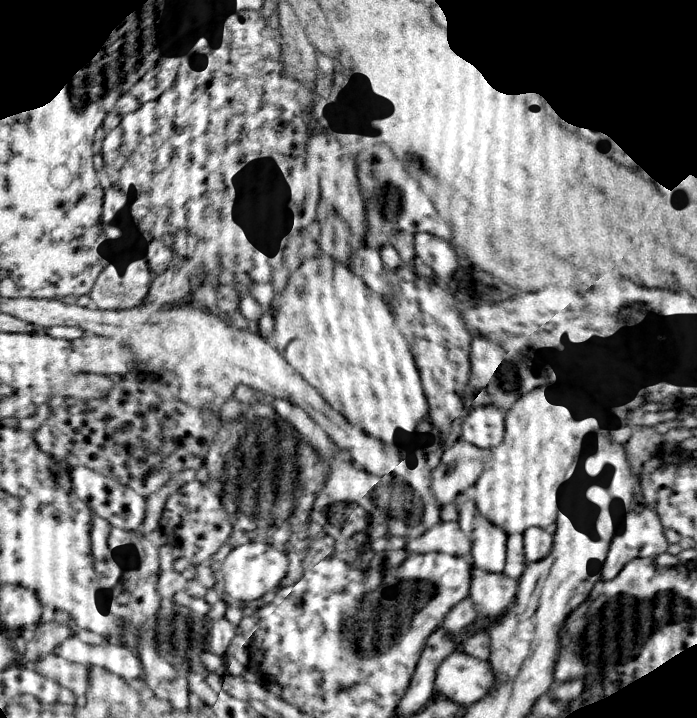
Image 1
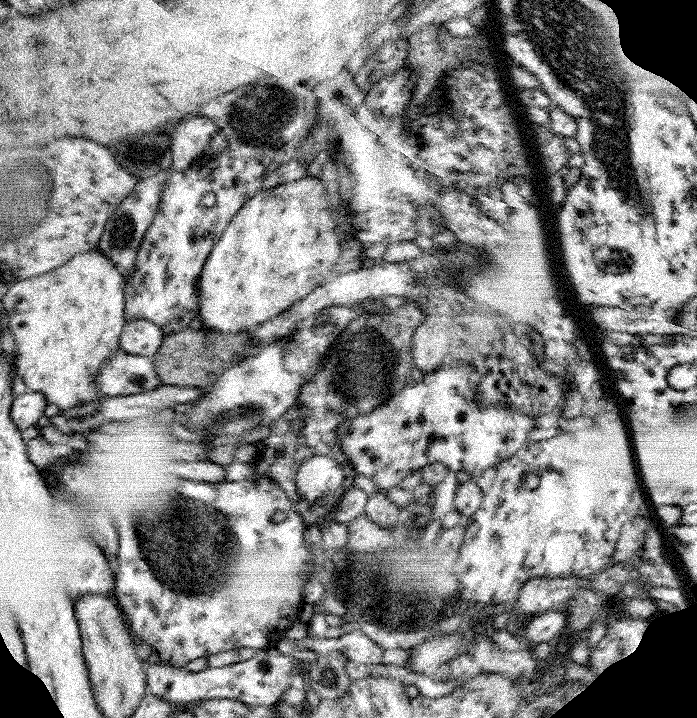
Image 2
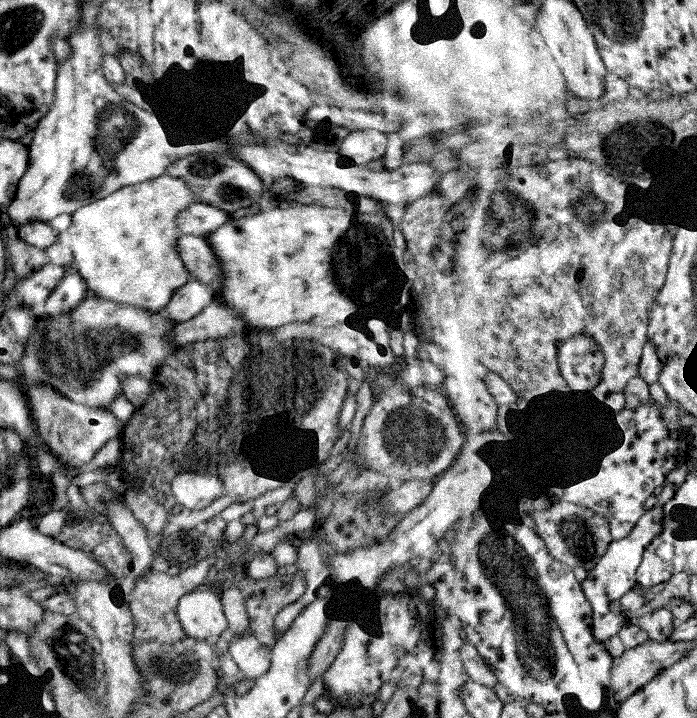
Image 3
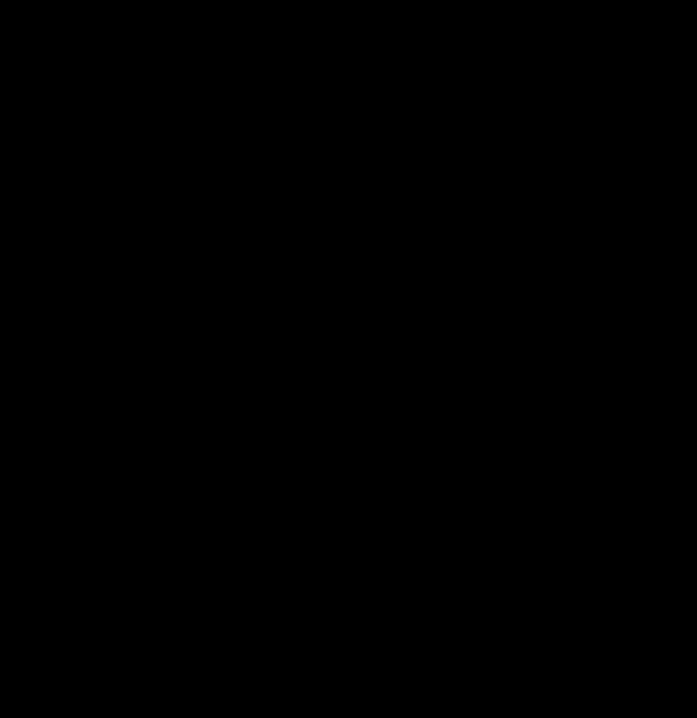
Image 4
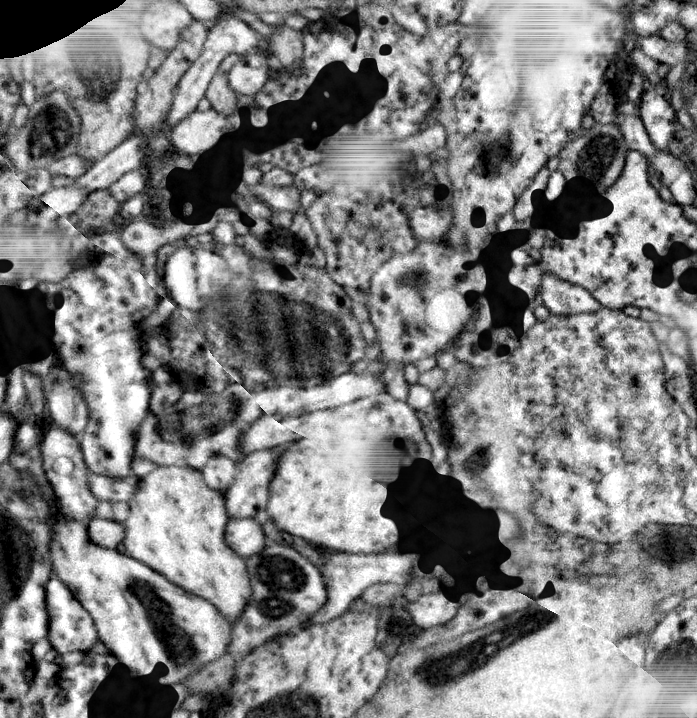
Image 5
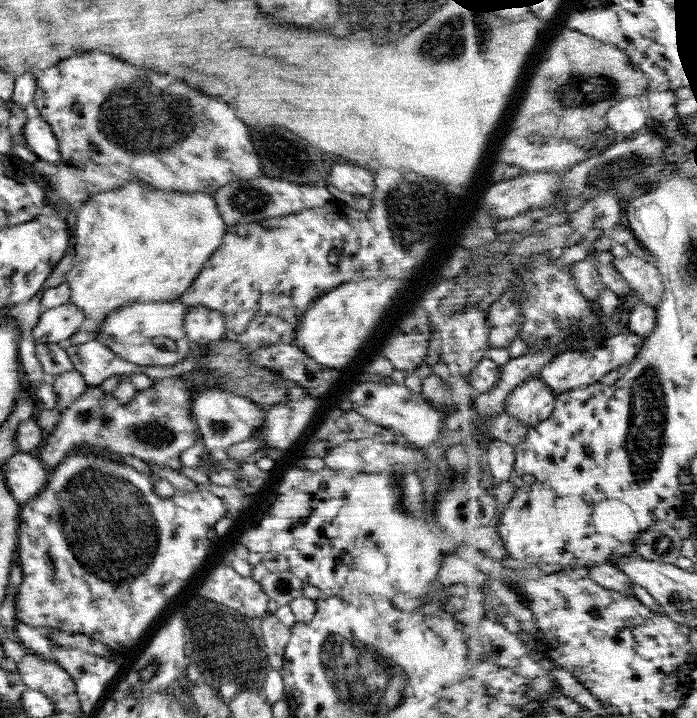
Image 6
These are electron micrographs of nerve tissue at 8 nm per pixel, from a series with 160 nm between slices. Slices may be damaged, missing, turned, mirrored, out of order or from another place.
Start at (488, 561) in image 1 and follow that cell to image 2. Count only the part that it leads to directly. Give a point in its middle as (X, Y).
(120, 409)

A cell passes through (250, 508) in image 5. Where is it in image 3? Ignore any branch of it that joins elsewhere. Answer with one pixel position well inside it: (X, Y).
(193, 251)

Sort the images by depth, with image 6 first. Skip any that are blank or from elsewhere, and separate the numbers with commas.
6, 2, 1, 5, 3

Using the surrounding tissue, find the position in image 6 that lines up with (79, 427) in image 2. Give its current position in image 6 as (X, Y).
(84, 375)

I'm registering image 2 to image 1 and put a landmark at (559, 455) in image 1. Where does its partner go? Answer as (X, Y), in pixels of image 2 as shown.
(56, 332)

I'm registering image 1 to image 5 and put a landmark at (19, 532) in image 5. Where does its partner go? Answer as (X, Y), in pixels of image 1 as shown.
(570, 626)

